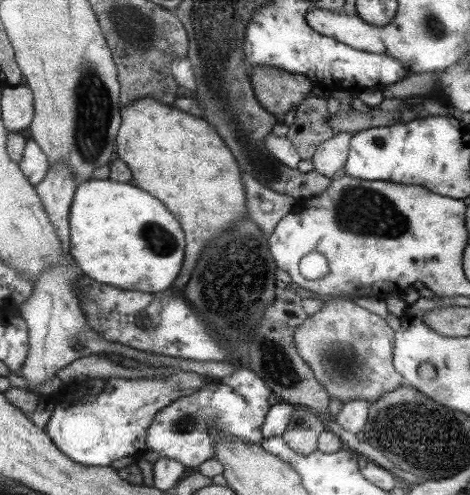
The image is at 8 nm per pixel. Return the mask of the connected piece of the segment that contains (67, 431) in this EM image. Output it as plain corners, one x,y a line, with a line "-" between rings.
181,370
166,379
106,378
104,381
107,382
107,386
104,391
96,397
86,397
82,404
76,404
74,401
67,405
60,400
57,401
45,430
63,454
76,463
82,463
84,466
111,467
114,460
132,455
142,456
147,450
148,428
151,428
152,421
159,416
159,411
176,399
198,393
204,386
211,385
212,380
210,376

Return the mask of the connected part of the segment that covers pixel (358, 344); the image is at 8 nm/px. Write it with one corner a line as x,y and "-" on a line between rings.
332,298
322,301
322,310
312,314
295,331
295,346
299,355
314,371
315,377
327,390
327,394
342,402
368,401
374,402
380,396
398,390
403,385
403,375
392,366
392,350
395,350
394,330
376,316
376,312
368,311
360,307
354,300
344,298

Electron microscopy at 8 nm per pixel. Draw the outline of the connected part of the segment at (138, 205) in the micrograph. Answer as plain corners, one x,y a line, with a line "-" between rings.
90,179
79,183
71,206
71,244
70,251
78,266
84,266
86,276
108,286
120,286
122,290
140,290
140,292
162,292
178,278
183,268
184,232
182,224
168,212
168,208
156,200
152,194
110,180

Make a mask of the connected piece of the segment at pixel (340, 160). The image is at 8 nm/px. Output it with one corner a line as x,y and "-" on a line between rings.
337,132
332,138
318,146
311,161
316,172
335,178
336,173
346,164
350,140
356,132

